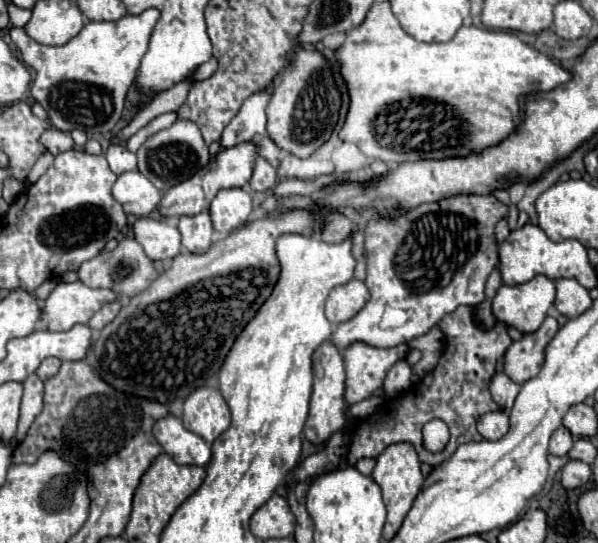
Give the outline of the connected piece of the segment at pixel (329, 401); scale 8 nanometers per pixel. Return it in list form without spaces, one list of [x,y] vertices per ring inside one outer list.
[[[324,341],[314,351],[312,365],[314,365],[314,387],[310,397],[308,421],[304,425],[304,435],[310,443],[324,443],[332,433],[348,425],[348,419],[344,417],[344,411],[348,407],[344,401],[344,359],[332,341]]]

